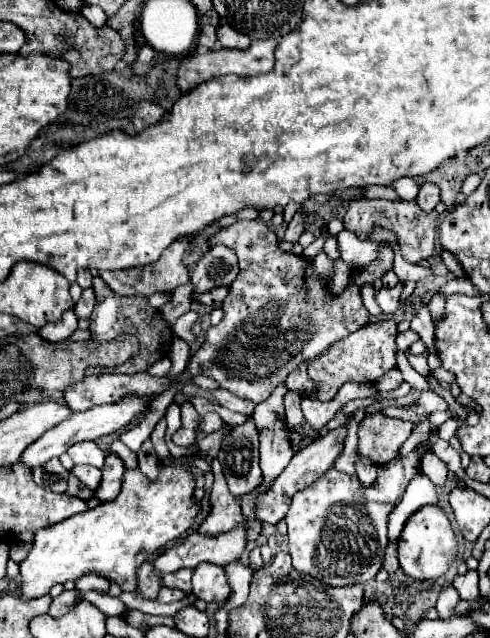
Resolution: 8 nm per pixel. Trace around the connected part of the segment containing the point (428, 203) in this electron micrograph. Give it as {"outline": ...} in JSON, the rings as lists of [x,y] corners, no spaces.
{"outline":[[[424,183],[416,197],[416,203],[422,207],[422,211],[430,213],[438,201],[440,201],[440,189],[434,183]]]}

